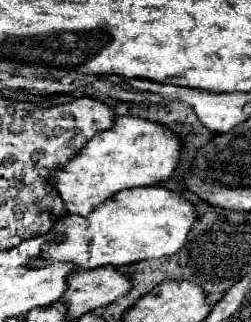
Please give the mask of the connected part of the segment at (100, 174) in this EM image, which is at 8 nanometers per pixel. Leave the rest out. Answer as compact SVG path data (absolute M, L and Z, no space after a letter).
M117 116L111 130L95 134L87 146L75 154L75 160L57 166L51 172L49 182L53 182L55 190L63 198L67 212L87 216L93 208L113 198L113 194L119 190L153 186L167 180L179 164L179 154L181 142L177 134L171 134L171 130L137 116Z

